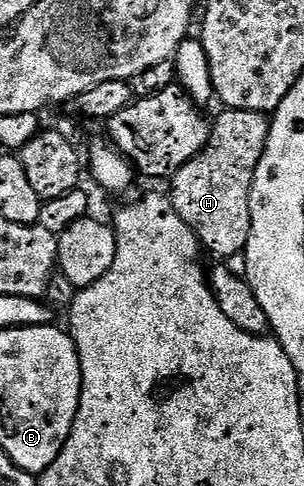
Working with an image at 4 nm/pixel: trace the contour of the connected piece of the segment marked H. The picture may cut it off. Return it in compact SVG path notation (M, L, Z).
M225 108L211 122L209 141L196 157L170 177L172 209L194 231L201 246L216 259L243 254L248 245L252 212L248 200L256 164L268 141L269 118L263 113Z

